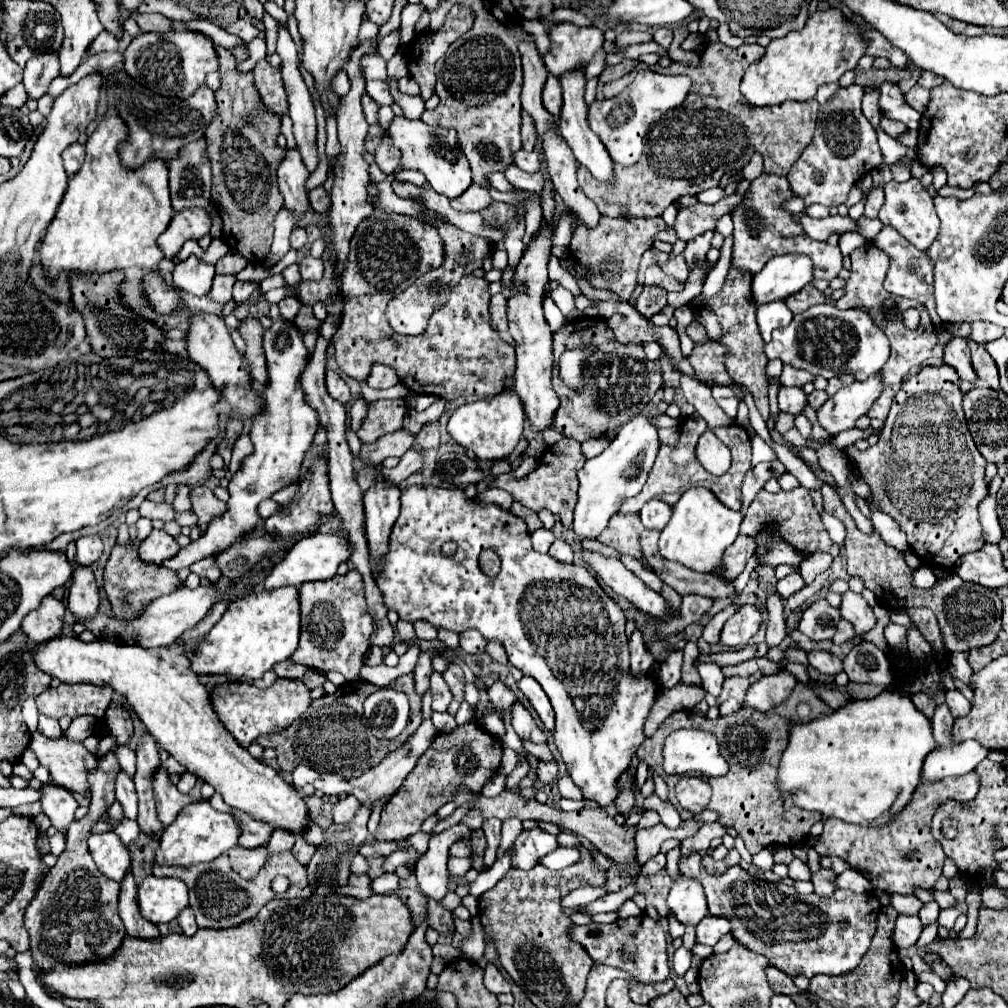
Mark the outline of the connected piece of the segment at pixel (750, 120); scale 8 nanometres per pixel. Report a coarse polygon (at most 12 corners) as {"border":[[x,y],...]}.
{"border":[[704,44],[692,80],[618,184],[578,168],[600,214],[660,216],[754,152],[786,176],[816,100],[752,106],[738,86],[760,44]]}

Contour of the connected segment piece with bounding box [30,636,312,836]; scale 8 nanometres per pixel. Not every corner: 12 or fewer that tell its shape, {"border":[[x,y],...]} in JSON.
{"border":[[56,636],[64,684],[126,696],[158,746],[222,800],[304,836],[310,812],[222,726],[182,638]]}

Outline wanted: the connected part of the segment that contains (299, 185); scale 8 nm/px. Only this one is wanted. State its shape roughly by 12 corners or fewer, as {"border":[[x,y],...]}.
{"border":[[286,148],[278,188],[298,218],[308,210],[304,182],[310,174],[296,150]]}

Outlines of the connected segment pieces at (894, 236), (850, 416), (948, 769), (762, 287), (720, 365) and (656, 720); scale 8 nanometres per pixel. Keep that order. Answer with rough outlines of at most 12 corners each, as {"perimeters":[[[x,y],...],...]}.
{"perimeters":[[[892,228],[876,246],[894,260],[884,288],[924,304],[940,326],[934,306],[934,262]],[[880,374],[842,388],[818,408],[830,436],[854,428],[882,392]],[[952,714],[932,716],[936,748],[926,756],[922,782],[972,772],[988,754],[974,740],[952,740]],[[778,256],[752,276],[756,306],[812,282],[808,256]],[[694,344],[688,362],[696,378],[726,386],[726,346]],[[674,686],[658,694],[646,736],[678,710],[706,698],[702,686]]]}

